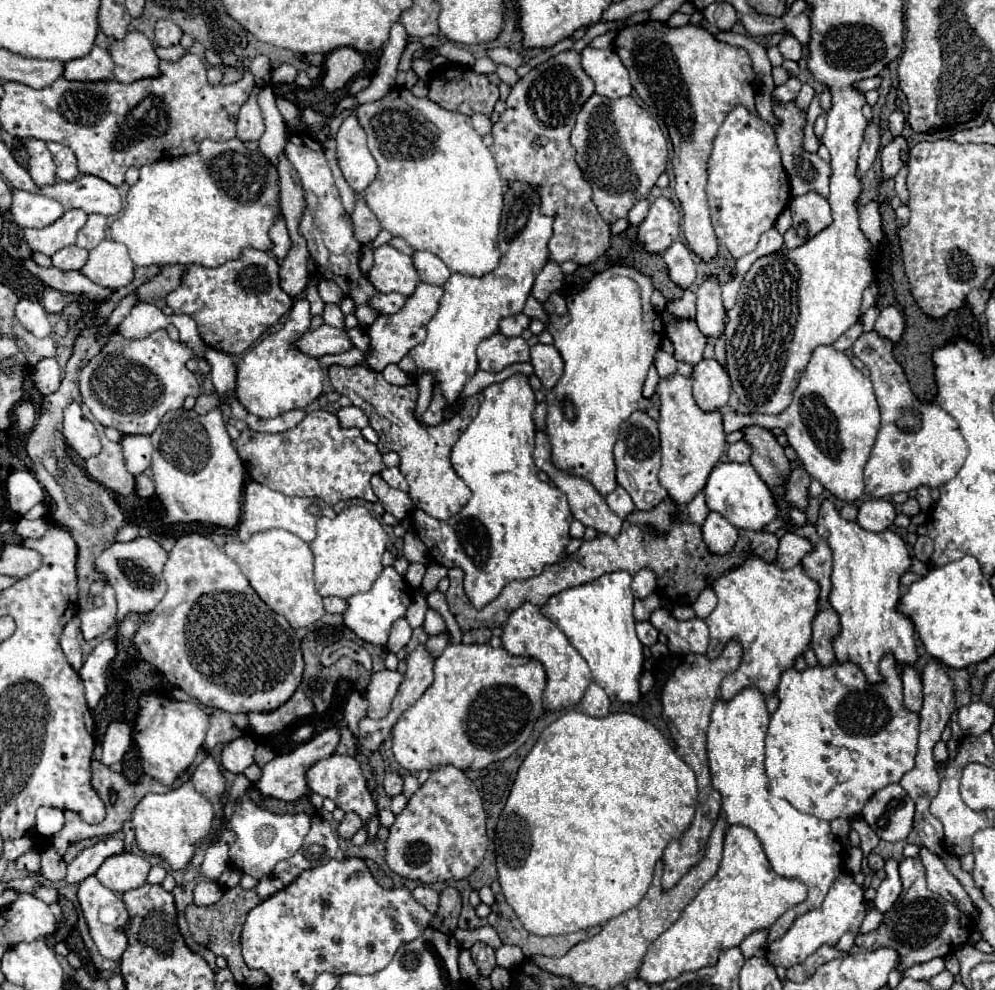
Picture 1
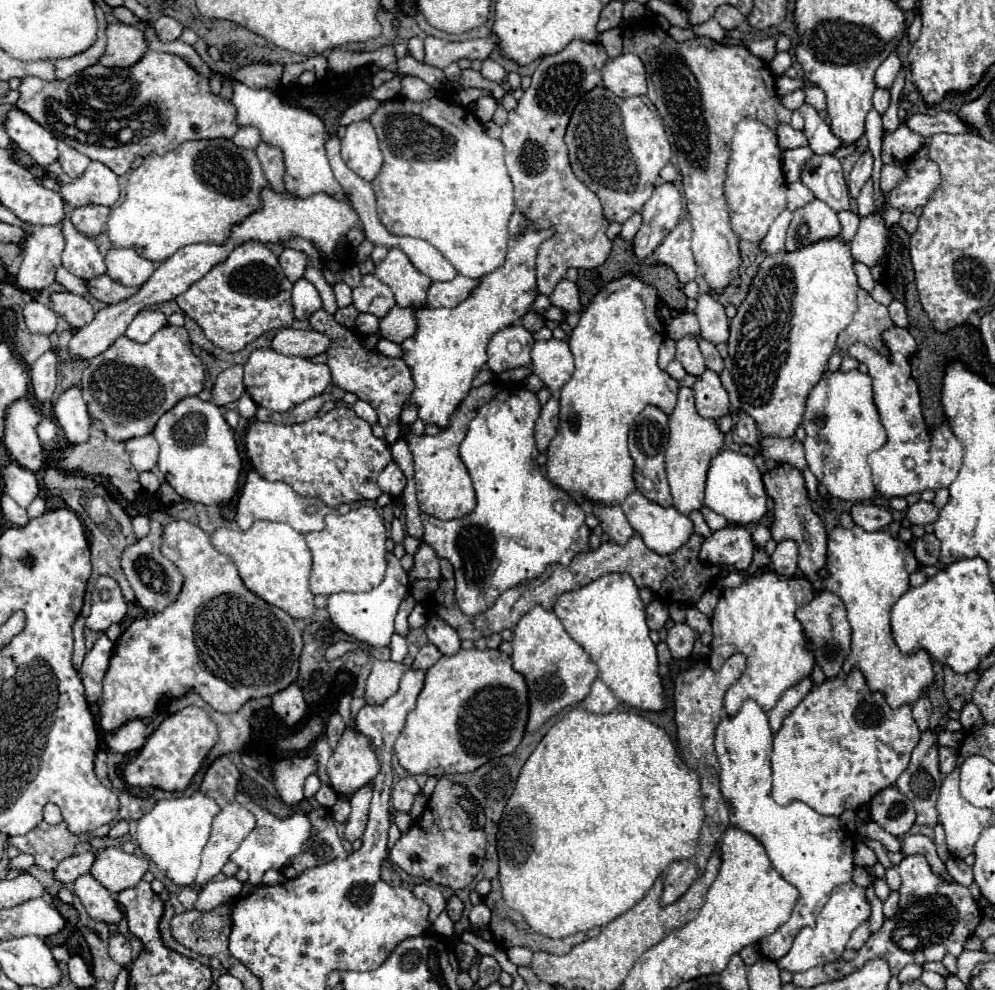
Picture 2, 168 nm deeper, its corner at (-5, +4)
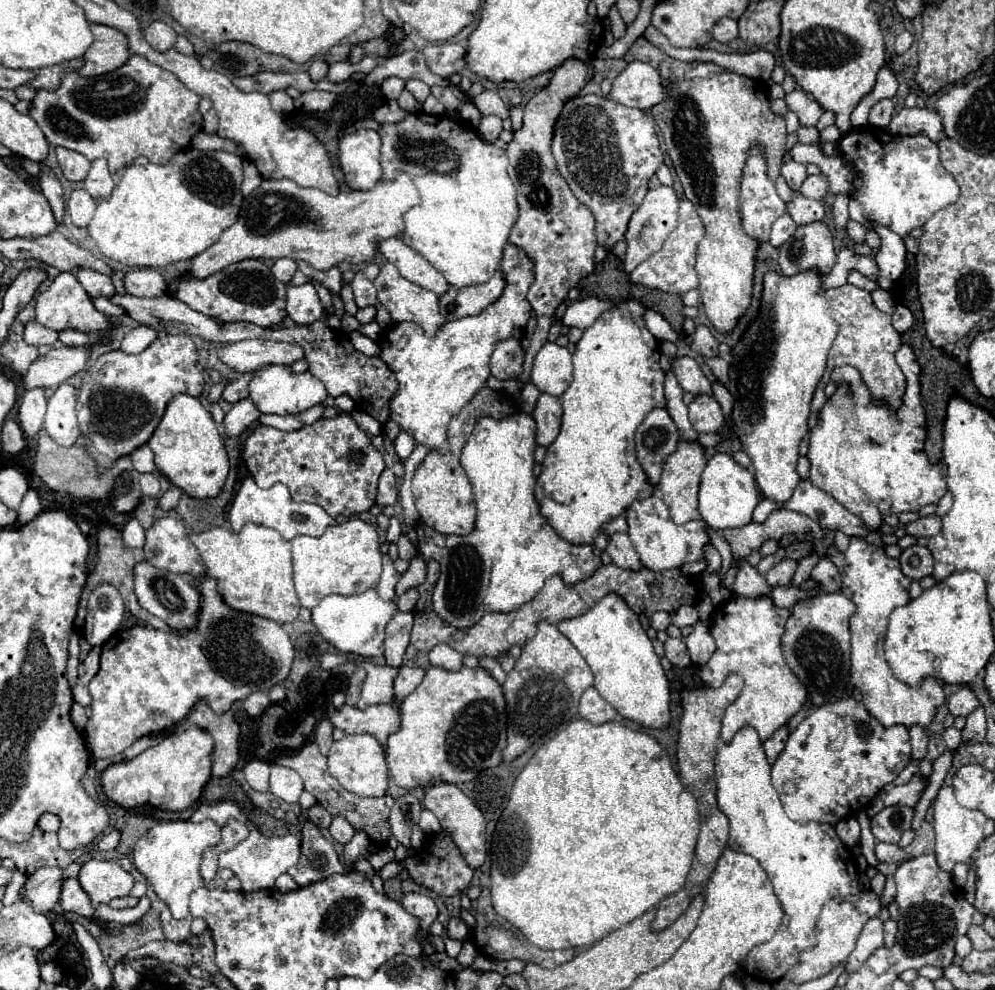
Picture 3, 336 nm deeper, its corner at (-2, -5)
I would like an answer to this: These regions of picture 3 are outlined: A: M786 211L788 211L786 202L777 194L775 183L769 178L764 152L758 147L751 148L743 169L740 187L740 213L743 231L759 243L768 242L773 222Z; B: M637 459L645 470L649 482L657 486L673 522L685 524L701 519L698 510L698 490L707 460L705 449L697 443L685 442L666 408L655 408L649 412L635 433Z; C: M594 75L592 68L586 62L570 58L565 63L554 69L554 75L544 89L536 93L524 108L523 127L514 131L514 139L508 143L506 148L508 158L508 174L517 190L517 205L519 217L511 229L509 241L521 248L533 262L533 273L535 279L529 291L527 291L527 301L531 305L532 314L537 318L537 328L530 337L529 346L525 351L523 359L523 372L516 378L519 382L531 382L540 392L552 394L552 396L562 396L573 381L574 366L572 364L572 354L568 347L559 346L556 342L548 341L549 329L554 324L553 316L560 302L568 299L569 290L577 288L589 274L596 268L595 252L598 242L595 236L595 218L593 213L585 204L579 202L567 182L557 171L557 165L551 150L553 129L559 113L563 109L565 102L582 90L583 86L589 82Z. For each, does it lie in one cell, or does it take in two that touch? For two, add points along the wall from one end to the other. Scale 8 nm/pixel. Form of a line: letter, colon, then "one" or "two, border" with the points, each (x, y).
A: one
B: two, border (680, 439), (674, 451), (664, 461), (657, 485)
C: two, border (547, 340), (533, 358), (529, 375), (530, 381)

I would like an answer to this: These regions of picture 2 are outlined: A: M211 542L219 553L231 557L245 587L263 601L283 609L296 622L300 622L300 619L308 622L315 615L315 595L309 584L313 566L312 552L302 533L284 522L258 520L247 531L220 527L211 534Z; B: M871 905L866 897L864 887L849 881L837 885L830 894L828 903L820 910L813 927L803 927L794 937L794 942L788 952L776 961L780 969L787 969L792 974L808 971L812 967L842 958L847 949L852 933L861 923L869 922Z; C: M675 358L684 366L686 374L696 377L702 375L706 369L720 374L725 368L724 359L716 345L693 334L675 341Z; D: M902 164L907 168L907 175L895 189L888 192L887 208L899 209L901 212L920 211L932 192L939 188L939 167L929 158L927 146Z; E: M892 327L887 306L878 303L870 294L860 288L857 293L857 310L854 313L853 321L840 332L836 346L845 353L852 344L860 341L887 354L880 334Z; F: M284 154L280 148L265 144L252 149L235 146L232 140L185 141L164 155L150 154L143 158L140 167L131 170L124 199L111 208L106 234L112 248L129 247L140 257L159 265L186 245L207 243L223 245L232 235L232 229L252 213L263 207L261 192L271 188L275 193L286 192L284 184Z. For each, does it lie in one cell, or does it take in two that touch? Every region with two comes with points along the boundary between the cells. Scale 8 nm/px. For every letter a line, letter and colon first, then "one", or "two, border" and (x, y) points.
A: one
B: one
C: two, border (699, 336), (697, 340), (707, 368)
D: one
E: one
F: two, border (255, 150), (255, 155), (269, 187)

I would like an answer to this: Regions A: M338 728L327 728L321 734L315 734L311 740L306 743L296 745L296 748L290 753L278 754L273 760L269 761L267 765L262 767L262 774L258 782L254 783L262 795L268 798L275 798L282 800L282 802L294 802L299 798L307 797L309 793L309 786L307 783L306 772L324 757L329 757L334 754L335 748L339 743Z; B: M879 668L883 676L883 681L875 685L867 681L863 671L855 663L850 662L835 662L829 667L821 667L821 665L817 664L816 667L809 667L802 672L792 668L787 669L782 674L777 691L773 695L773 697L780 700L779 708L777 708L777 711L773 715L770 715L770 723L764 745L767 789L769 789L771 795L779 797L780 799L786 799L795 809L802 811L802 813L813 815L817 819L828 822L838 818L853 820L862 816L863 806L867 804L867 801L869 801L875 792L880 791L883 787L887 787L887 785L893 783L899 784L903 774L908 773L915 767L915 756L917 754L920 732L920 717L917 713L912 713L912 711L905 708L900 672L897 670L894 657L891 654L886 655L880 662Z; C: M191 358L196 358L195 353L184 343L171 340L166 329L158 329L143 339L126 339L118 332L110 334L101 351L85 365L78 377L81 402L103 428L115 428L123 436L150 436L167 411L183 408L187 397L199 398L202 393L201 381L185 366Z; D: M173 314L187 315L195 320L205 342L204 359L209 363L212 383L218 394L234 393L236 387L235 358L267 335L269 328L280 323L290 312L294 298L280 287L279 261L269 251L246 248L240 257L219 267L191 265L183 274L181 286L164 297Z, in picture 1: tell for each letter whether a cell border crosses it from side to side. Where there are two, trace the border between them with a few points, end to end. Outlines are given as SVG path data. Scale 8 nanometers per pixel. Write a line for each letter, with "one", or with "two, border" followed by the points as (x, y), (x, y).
A: one
B: one
C: one
D: two, border (206, 346), (222, 350), (235, 357)

